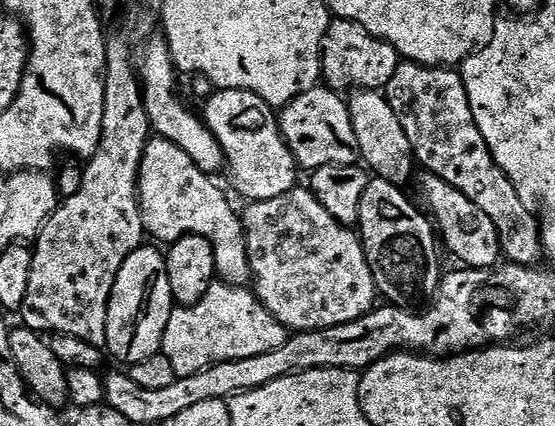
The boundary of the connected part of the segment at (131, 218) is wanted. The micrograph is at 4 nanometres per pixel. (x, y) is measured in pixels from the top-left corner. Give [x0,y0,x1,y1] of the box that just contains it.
[21,19,152,348]

